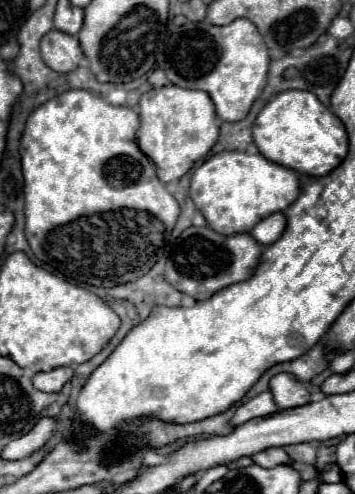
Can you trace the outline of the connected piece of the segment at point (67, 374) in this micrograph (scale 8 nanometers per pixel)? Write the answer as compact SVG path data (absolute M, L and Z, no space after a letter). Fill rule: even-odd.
M53 368L49 372L37 372L33 376L33 386L43 392L59 392L65 382L69 382L73 376L73 368Z

